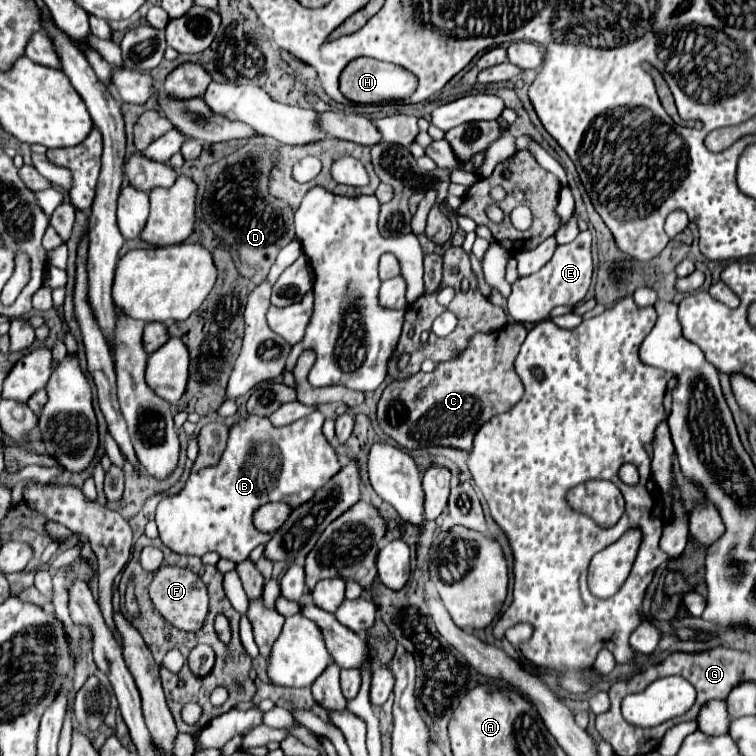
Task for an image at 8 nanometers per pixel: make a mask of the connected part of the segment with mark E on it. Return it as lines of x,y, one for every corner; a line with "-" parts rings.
583,231
571,243
559,245
551,261
545,267
541,267
537,273
521,277
517,283
513,283
513,291
509,295
509,315
517,323
535,325
539,321
545,321
551,309
557,305
569,305
569,307
577,305
579,301
583,301
591,285
591,273
593,273
591,233

